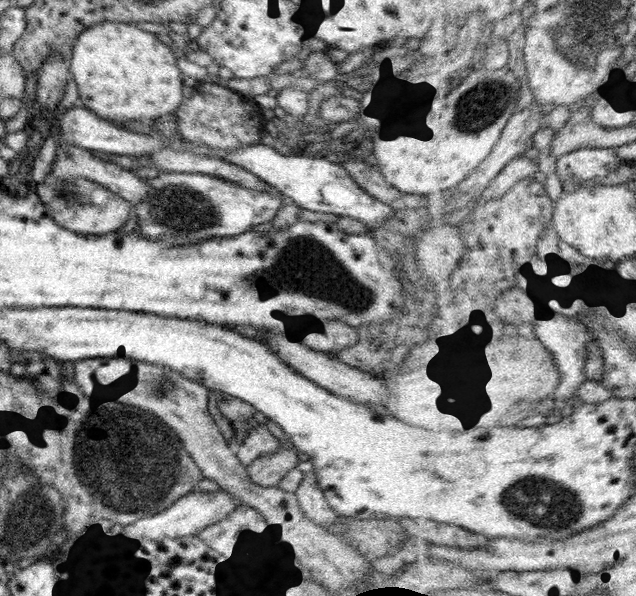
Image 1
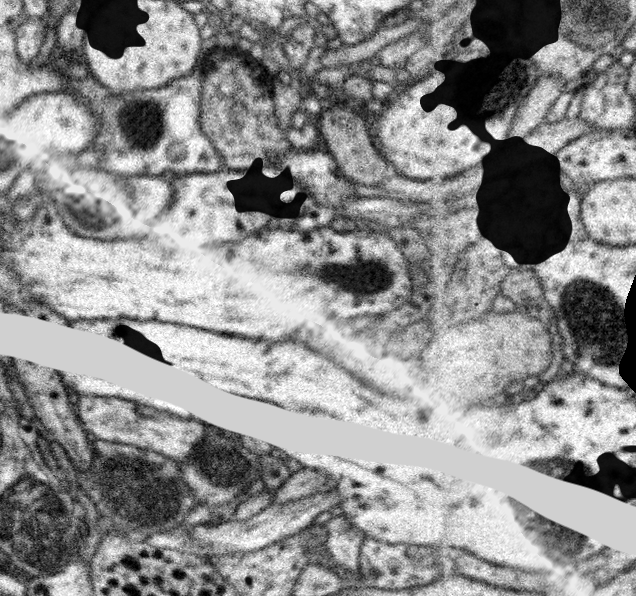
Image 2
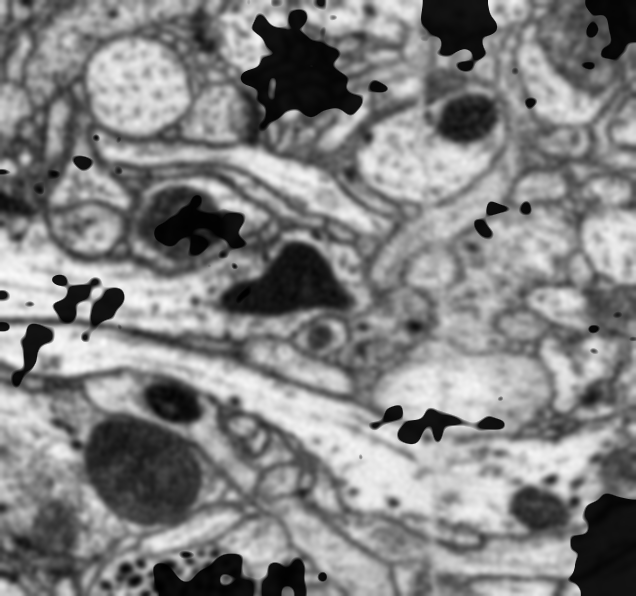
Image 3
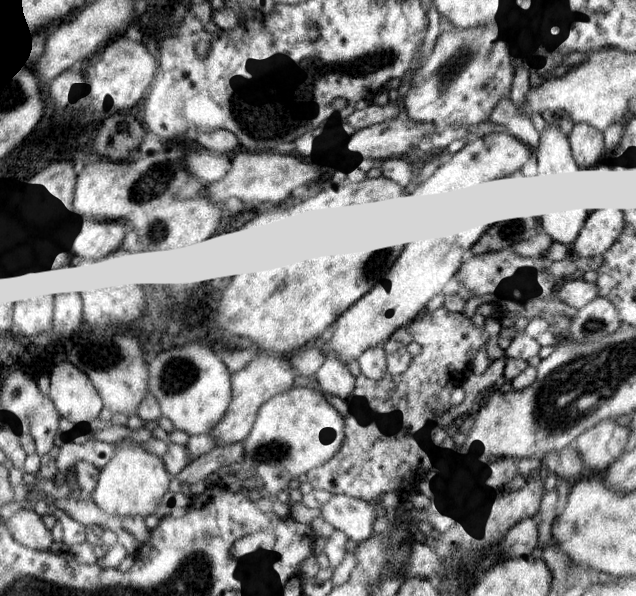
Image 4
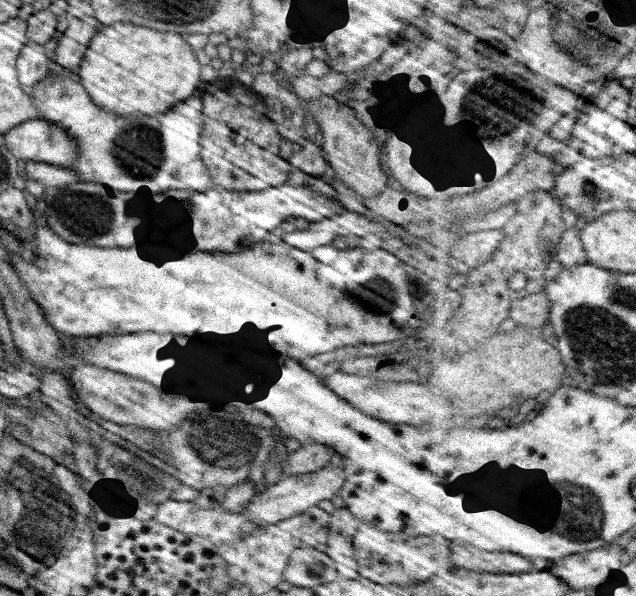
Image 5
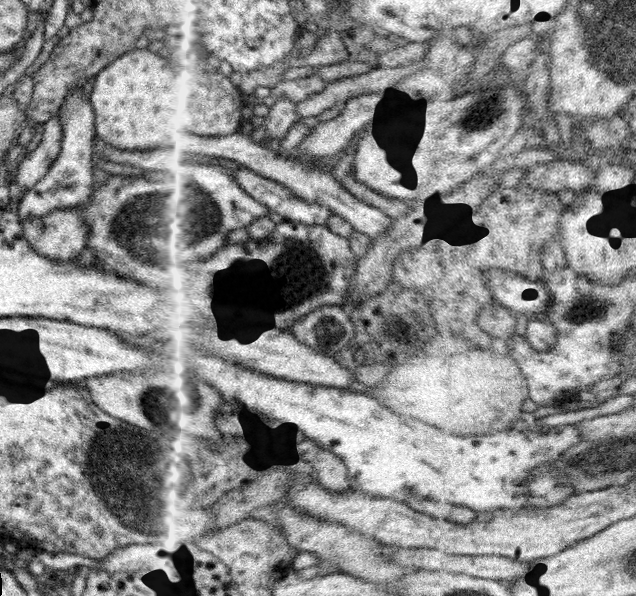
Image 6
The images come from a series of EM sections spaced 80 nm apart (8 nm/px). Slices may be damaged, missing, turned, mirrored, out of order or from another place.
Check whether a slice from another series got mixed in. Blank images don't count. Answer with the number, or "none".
4

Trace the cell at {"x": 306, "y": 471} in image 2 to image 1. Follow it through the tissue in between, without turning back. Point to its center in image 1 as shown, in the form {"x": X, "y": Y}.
{"x": 268, "y": 471}

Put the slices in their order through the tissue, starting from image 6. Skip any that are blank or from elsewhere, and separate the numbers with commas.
6, 3, 1, 2, 5

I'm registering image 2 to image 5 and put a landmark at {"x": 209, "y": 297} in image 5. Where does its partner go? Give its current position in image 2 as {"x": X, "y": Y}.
{"x": 221, "y": 290}

